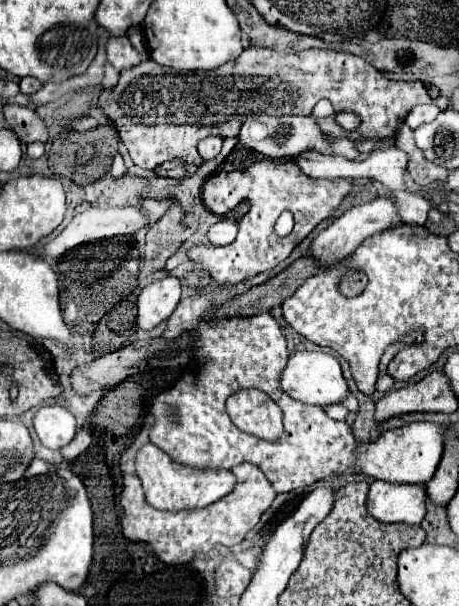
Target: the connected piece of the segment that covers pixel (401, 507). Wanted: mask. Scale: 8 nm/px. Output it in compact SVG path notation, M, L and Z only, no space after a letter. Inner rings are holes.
M373 480L367 496L367 512L383 524L419 524L425 516L423 484L391 484Z

